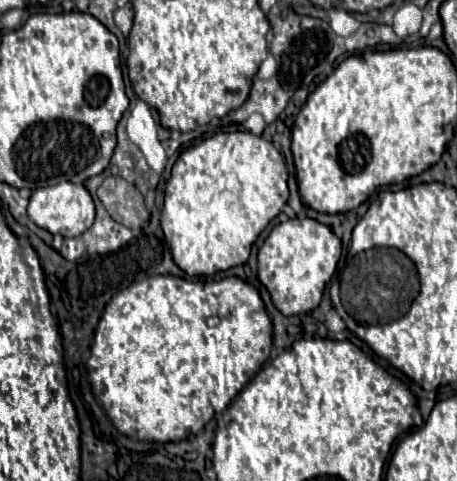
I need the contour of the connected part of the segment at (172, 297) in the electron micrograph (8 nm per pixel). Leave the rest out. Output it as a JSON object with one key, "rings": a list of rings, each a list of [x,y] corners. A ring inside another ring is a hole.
{"rings":[[[152,276],[124,288],[122,292],[118,292],[118,296],[114,296],[114,300],[110,300],[110,304],[106,304],[102,320],[98,322],[98,328],[96,328],[94,344],[90,348],[92,356],[87,365],[92,388],[103,388],[98,399],[102,402],[110,420],[114,422],[114,426],[122,434],[138,440],[150,440],[150,442],[178,442],[198,434],[216,414],[226,410],[226,406],[234,400],[234,396],[254,378],[260,366],[268,360],[270,346],[272,346],[272,322],[264,310],[264,302],[258,290],[254,290],[250,284],[242,282],[240,278],[230,276],[224,280],[201,282],[184,280],[180,276]]]}

